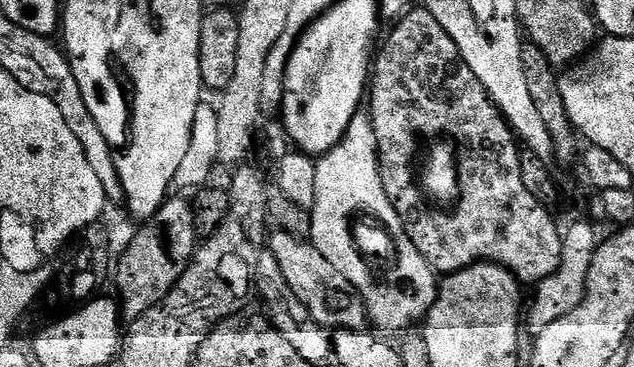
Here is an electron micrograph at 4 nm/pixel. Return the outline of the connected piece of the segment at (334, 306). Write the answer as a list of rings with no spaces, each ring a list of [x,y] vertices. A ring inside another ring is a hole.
[[[274,232],[268,238],[268,252],[276,256],[276,264],[280,264],[280,272],[284,272],[288,288],[296,292],[296,300],[308,308],[316,325],[330,332],[362,332],[367,329],[363,299],[352,288],[352,284],[348,284],[348,280],[344,280],[344,276],[340,276],[340,272],[336,272],[336,268],[332,268],[332,264],[328,264],[320,252],[316,252],[309,240]]]

